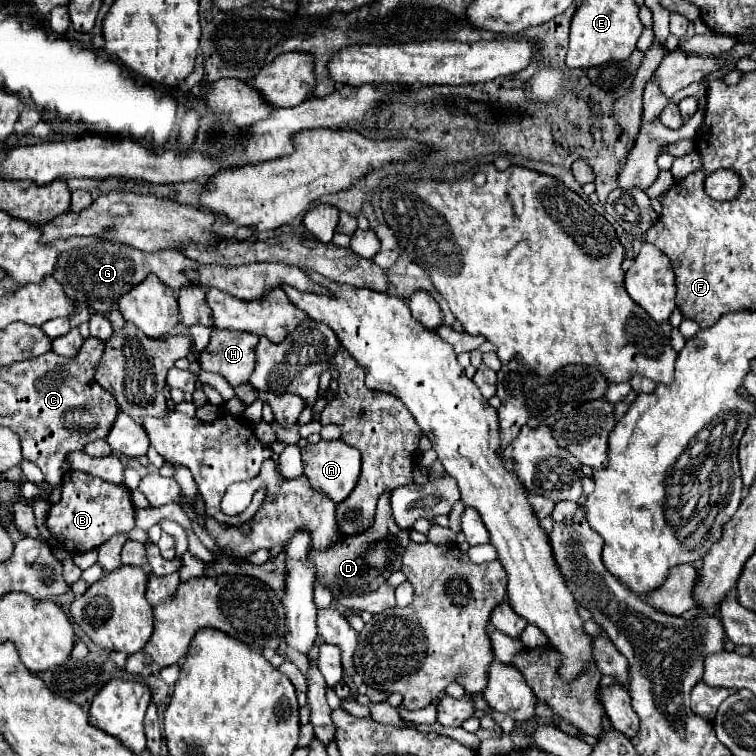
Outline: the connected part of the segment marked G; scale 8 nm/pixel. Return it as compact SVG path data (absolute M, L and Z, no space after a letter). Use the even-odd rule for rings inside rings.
M103 240L97 244L89 244L85 248L63 252L53 276L57 278L57 282L61 282L69 300L83 302L93 312L109 314L113 306L119 302L119 298L129 290L133 290L133 286L141 284L149 274L155 274L161 282L165 282L165 286L169 286L175 292L179 292L185 286L195 286L195 282L185 272L197 270L197 266L199 266L197 262L189 260L181 252L165 250L161 254L155 254L155 252L149 254L149 252L133 250L131 246L125 246L125 244Z

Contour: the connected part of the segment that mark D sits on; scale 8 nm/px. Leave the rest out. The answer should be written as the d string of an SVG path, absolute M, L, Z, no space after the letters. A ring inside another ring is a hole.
M385 492L379 498L375 524L355 536L347 536L343 542L333 544L325 552L311 552L311 562L317 566L315 582L323 584L331 590L333 598L341 596L361 596L367 592L377 590L393 572L401 568L401 556L405 552L405 546L409 544L409 534L399 530L399 526L391 518L391 506L389 506L389 492ZM369 552L369 556L367 556Z

